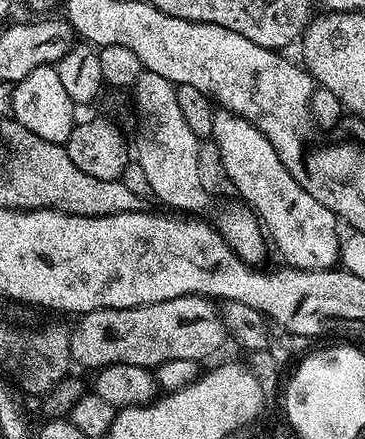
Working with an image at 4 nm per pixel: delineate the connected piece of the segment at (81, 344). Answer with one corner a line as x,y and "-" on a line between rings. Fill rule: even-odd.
178,297
141,307
98,309
82,314
76,321
79,322
70,326
71,360
76,366
88,365
91,371
97,371
104,365
113,363
133,363
151,369
169,359
189,359
203,363
206,362
206,357
213,356
226,341
229,341
229,330
223,321
220,306
209,297

